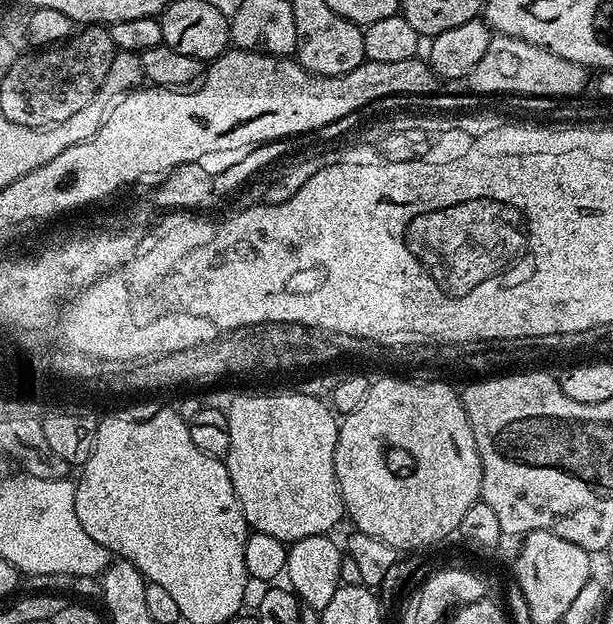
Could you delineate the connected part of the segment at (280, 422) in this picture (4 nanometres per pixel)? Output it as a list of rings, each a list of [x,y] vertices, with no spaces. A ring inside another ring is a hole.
[[[296,390],[271,392],[268,396],[239,396],[231,405],[226,405],[225,411],[229,422],[229,450],[225,463],[248,529],[270,534],[284,542],[328,535],[332,531],[330,528],[345,516],[343,495],[339,492],[335,473],[340,425],[336,413],[322,399],[306,397]]]

